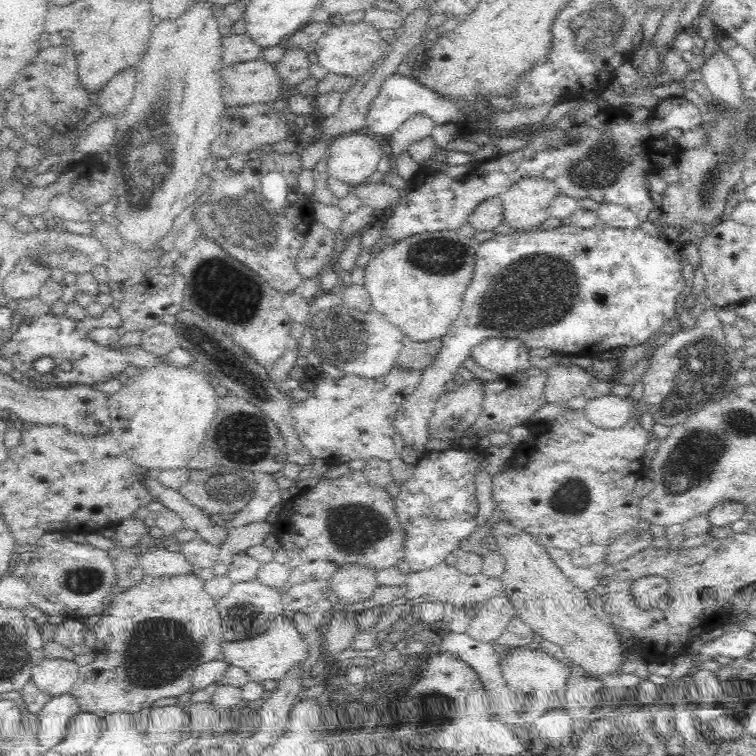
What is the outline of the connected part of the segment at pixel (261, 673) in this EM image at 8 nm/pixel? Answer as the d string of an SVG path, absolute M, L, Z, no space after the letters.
M283 616L274 619L265 632L254 636L250 640L223 641L220 648L222 662L228 666L236 666L244 670L251 682L261 683L265 680L280 681L286 677L287 670L292 666L301 666L308 656L308 646L302 640L292 620Z

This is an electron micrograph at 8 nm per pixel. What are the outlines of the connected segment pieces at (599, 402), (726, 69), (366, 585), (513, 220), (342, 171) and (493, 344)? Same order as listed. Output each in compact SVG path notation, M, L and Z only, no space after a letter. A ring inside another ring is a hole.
M610 394L587 400L585 416L594 426L613 429L620 428L631 416L630 398Z
M718 44L713 49L710 56L703 58L700 67L703 81L715 100L737 105L744 96L734 59Z
M364 564L341 566L330 580L330 588L338 595L338 602L346 606L372 598L378 586L377 570Z
M542 176L521 178L498 197L503 207L503 223L518 231L529 226L532 229L549 217L549 205L560 194L560 188L552 180Z
M361 131L338 138L328 154L329 173L350 186L365 182L378 171L379 162L387 157L375 138Z
M518 338L484 339L472 348L470 355L489 372L505 375L532 368L530 349Z

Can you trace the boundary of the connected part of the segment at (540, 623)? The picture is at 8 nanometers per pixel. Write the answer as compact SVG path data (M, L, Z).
M507 519L494 523L487 536L491 536L496 543L497 551L505 560L504 570L498 577L503 586L503 595L510 600L516 617L520 618L538 637L560 646L575 665L578 665L588 675L602 675L620 672L622 662L629 656L625 645L617 641L615 634L595 616L595 611L589 604L586 592L580 590L554 563L547 547L537 542L536 537L520 530Z

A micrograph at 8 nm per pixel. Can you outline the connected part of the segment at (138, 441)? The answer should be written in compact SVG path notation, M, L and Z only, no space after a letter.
M156 363L149 367L138 367L136 374L123 377L122 386L113 394L107 395L111 435L140 468L149 469L152 473L162 469L178 469L196 456L205 432L208 432L216 412L220 412L220 400L229 395L226 387L210 384L202 374L204 371L194 365L176 367Z

